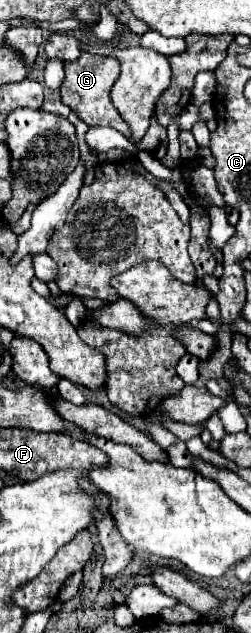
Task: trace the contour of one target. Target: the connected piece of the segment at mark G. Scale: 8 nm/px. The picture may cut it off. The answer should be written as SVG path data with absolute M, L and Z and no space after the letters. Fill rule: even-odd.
M82 52L78 60L66 62L64 70L66 70L66 78L60 86L60 100L68 104L88 126L112 126L118 132L122 132L126 138L130 138L128 124L124 122L124 118L120 118L118 110L112 106L110 100L110 88L120 76L120 60L112 56Z

